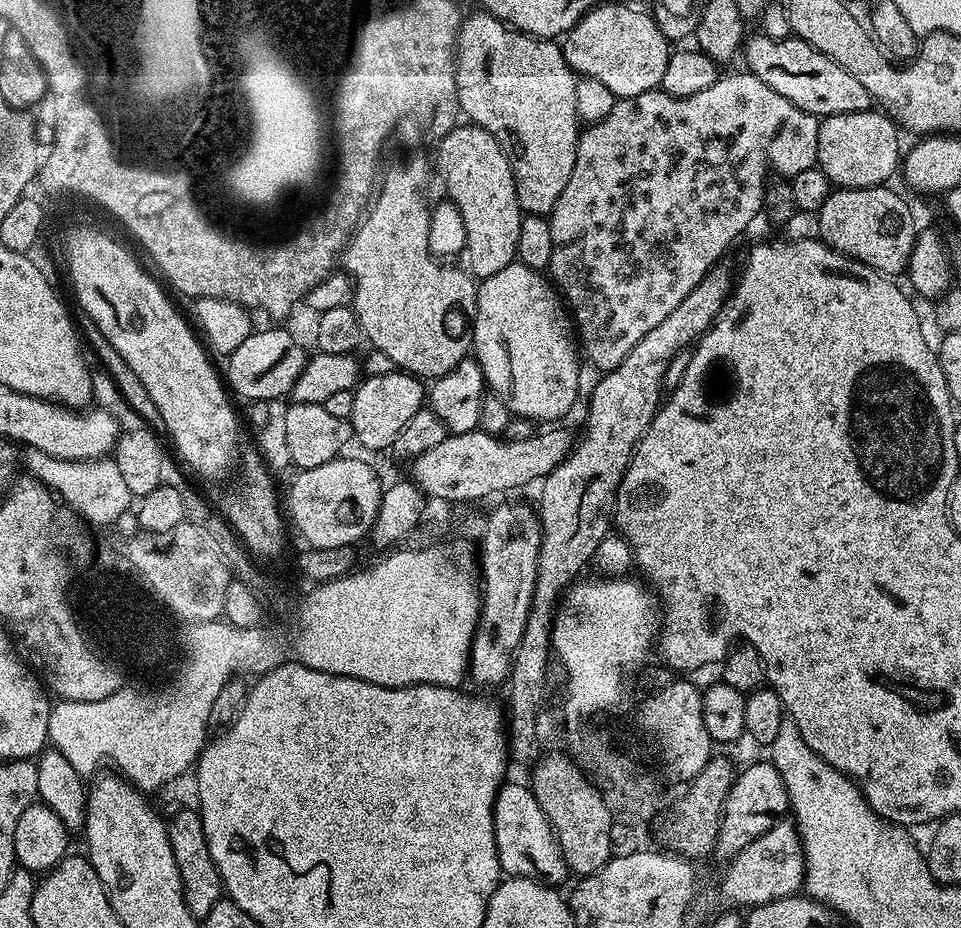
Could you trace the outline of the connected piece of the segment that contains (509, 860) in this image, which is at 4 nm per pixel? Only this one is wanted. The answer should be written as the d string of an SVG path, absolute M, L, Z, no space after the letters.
M511 781L501 785L492 813L495 824L495 846L501 871L509 877L526 877L549 886L558 886L569 875L568 864L549 819L543 814L531 789Z

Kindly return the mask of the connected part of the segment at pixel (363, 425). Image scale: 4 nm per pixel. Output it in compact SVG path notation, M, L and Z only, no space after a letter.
M388 370L381 376L361 379L354 391L354 410L352 411L352 431L355 443L364 448L391 449L394 438L402 434L402 426L418 414L425 403L426 388L417 377L403 370Z

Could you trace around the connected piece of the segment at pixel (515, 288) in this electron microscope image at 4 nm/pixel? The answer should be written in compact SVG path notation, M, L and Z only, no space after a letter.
M513 262L510 266L498 270L498 274L490 274L479 281L476 290L476 316L472 319L471 351L474 353L474 359L482 366L485 385L491 389L495 396L502 398L502 402L506 402L506 406L512 411L513 417L524 417L535 422L541 422L541 420L548 420L544 422L560 422L563 421L560 419L575 406L576 399L581 395L578 390L578 370L580 369L581 361L579 359L576 360L578 344L574 339L574 321L565 301L558 295L551 279L543 271L519 262Z

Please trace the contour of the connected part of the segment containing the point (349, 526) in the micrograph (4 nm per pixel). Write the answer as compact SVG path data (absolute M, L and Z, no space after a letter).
M348 455L322 462L322 466L297 471L292 480L288 500L286 496L286 512L291 527L293 524L300 531L309 549L331 550L347 544L356 546L372 531L379 510L382 483L366 461Z

